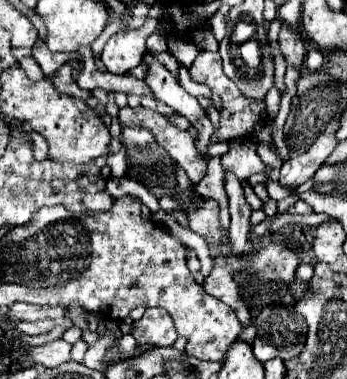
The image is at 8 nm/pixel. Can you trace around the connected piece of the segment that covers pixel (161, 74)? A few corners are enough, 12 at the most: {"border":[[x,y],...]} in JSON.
{"border":[[152,53],[146,85],[154,97],[190,119],[198,129],[198,149],[206,155],[212,121],[198,99]]}

